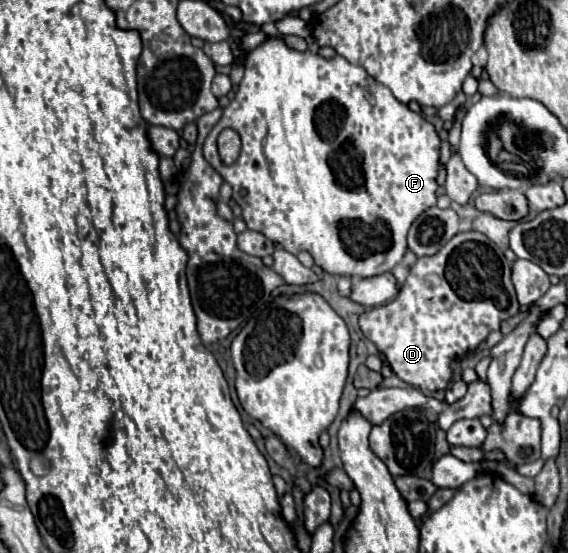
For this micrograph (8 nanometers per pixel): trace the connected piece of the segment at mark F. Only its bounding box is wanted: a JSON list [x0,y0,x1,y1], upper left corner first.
[203,37,441,277]

